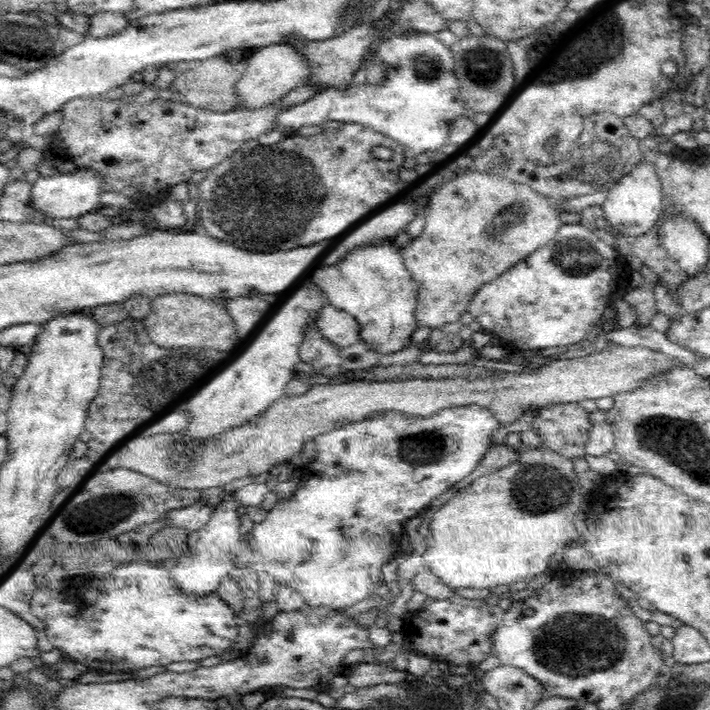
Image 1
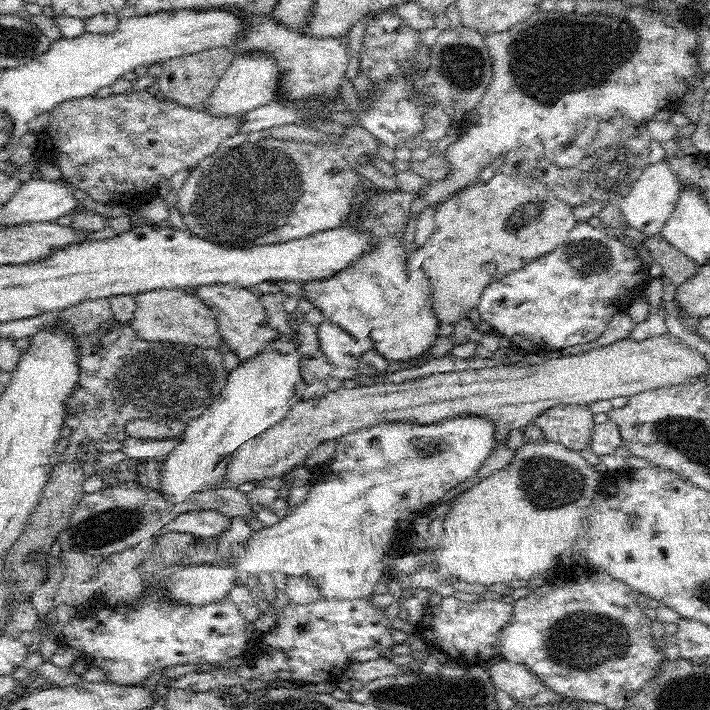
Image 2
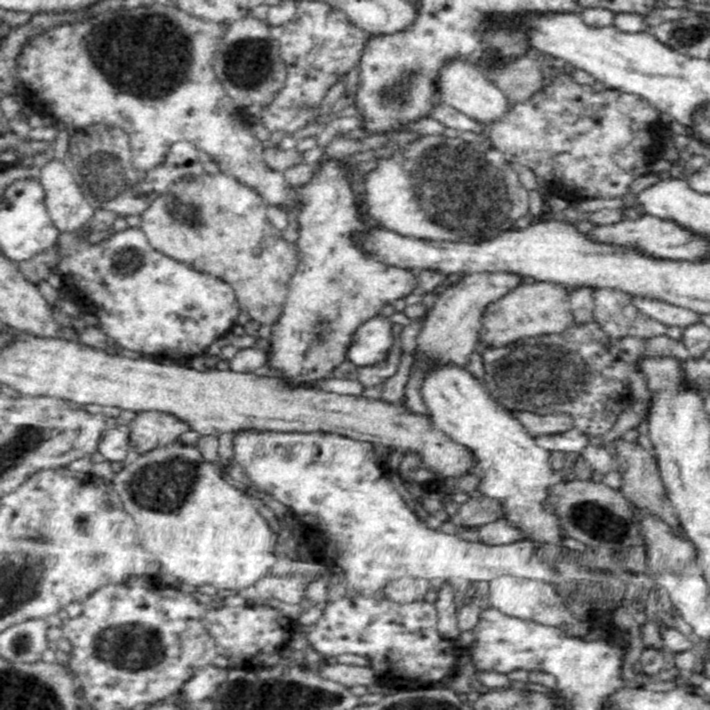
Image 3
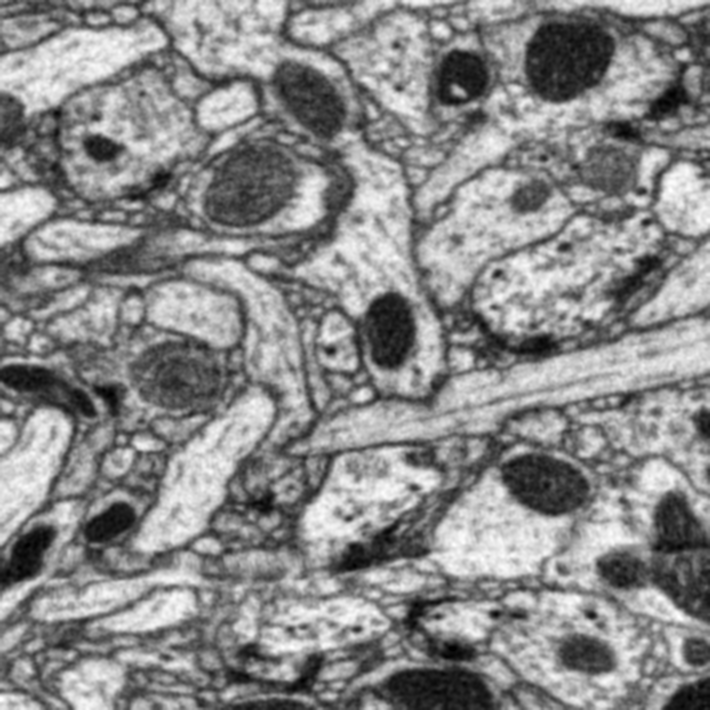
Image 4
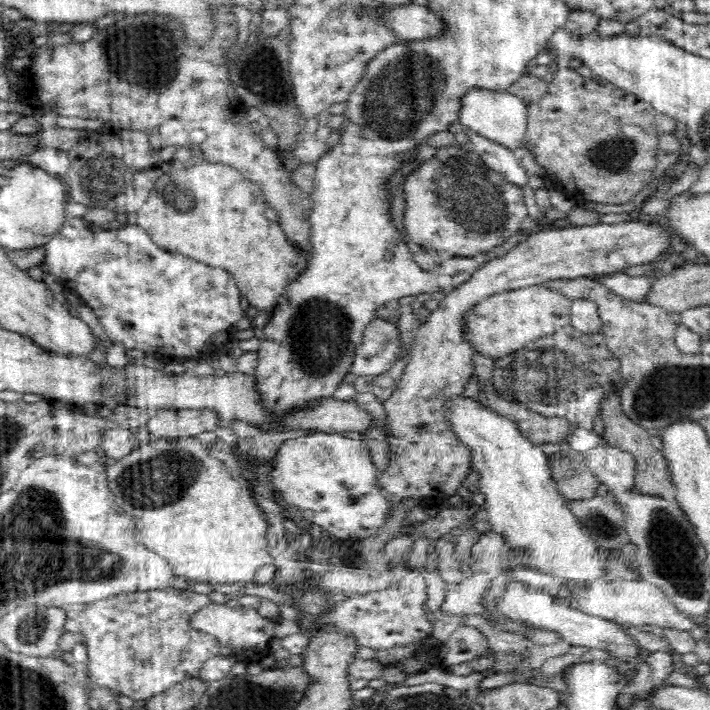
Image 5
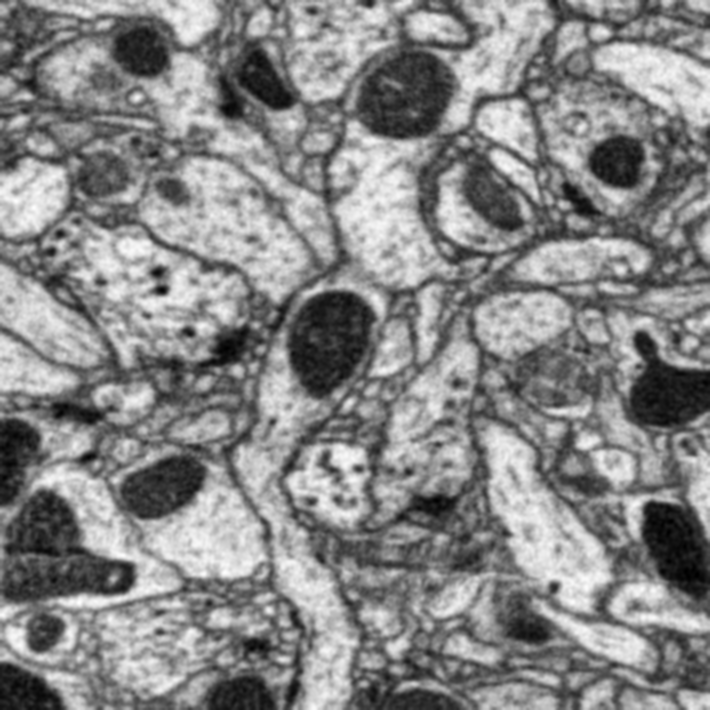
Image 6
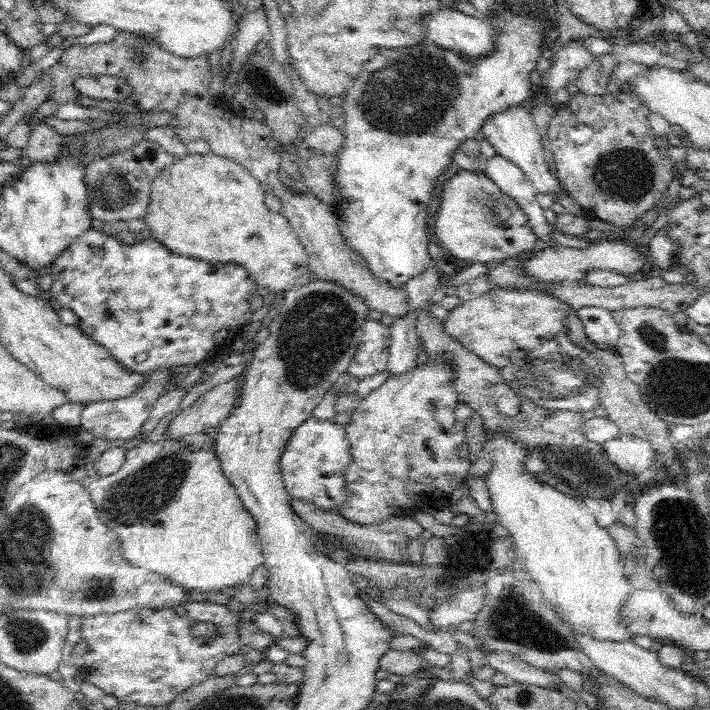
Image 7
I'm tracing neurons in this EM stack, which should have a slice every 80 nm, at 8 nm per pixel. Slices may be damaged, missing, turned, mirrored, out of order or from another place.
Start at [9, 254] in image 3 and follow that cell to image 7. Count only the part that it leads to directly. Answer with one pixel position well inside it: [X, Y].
[41, 212]

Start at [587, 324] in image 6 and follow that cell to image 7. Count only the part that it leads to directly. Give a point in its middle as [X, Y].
[600, 328]

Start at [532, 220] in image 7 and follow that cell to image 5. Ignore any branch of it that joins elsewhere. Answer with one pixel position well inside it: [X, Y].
[499, 159]

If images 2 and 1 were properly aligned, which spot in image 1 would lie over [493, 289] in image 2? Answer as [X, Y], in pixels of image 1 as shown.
[479, 287]

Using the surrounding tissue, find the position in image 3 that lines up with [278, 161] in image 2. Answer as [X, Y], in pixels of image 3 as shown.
[425, 155]

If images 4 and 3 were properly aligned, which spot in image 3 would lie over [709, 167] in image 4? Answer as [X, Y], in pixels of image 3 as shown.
[0, 177]

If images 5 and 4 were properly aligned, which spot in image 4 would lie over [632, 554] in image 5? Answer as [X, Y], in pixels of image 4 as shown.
[70, 553]

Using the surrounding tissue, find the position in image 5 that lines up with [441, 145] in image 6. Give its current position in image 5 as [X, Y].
[430, 148]

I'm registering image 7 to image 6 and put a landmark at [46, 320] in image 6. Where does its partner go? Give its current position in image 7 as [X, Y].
[55, 344]

